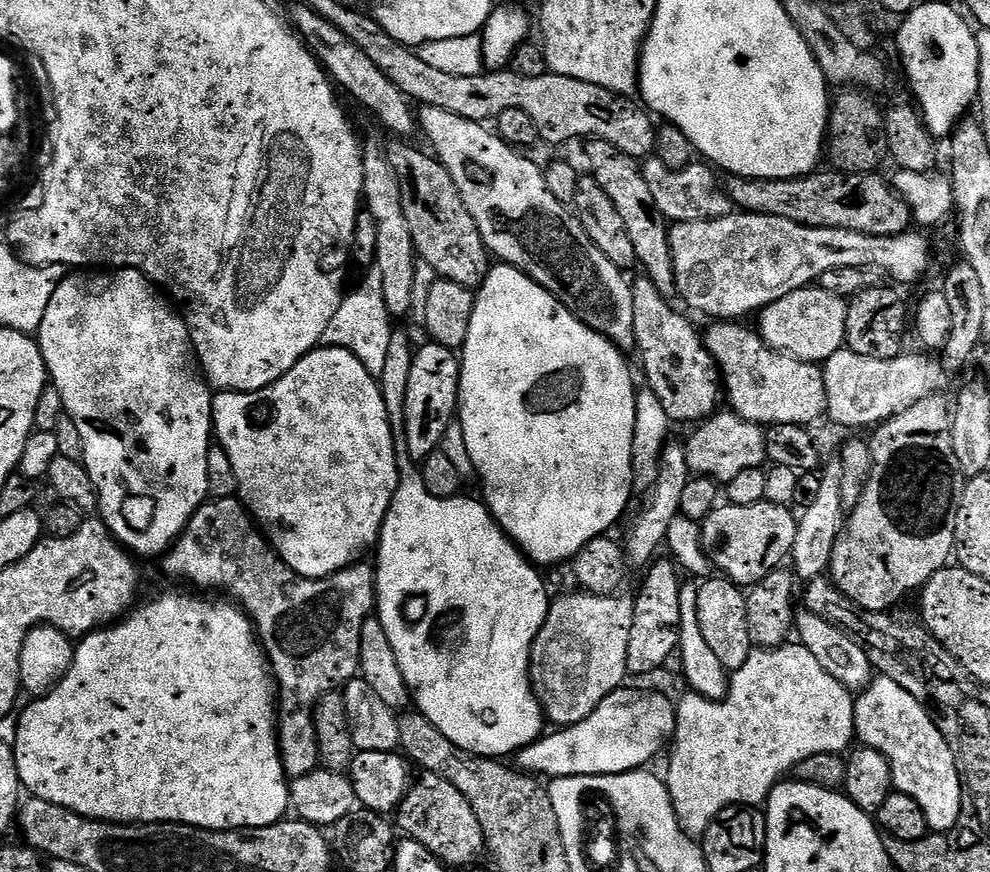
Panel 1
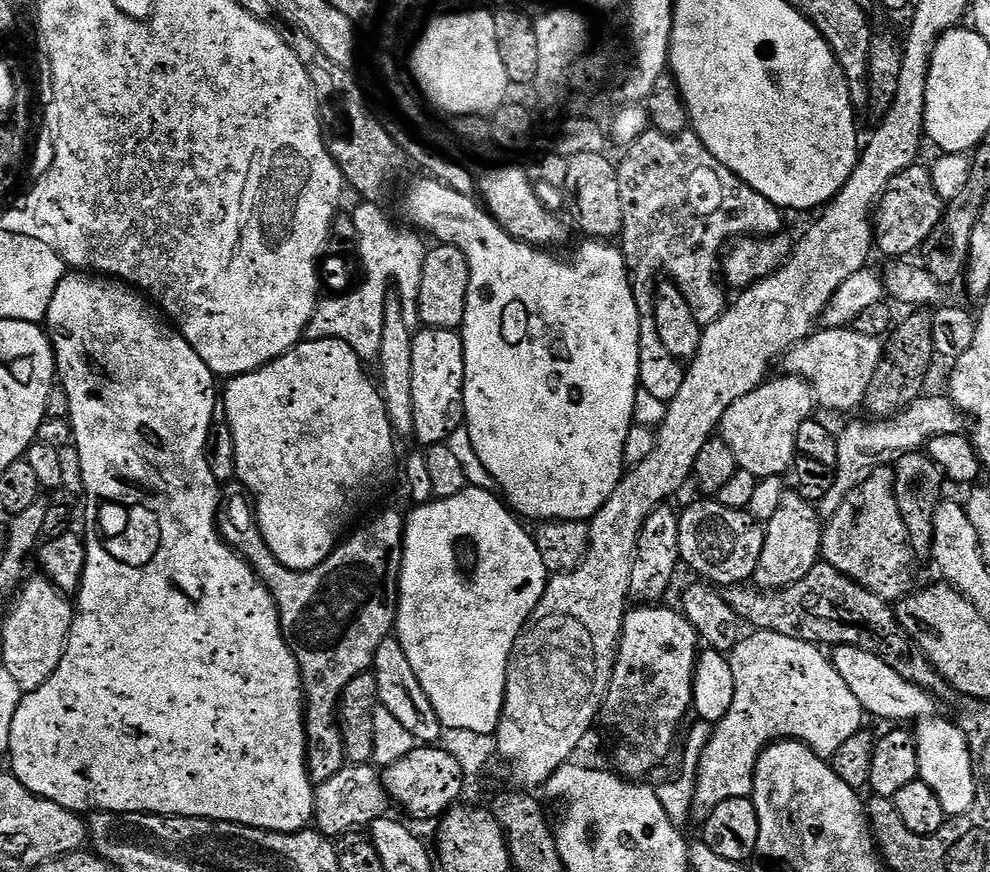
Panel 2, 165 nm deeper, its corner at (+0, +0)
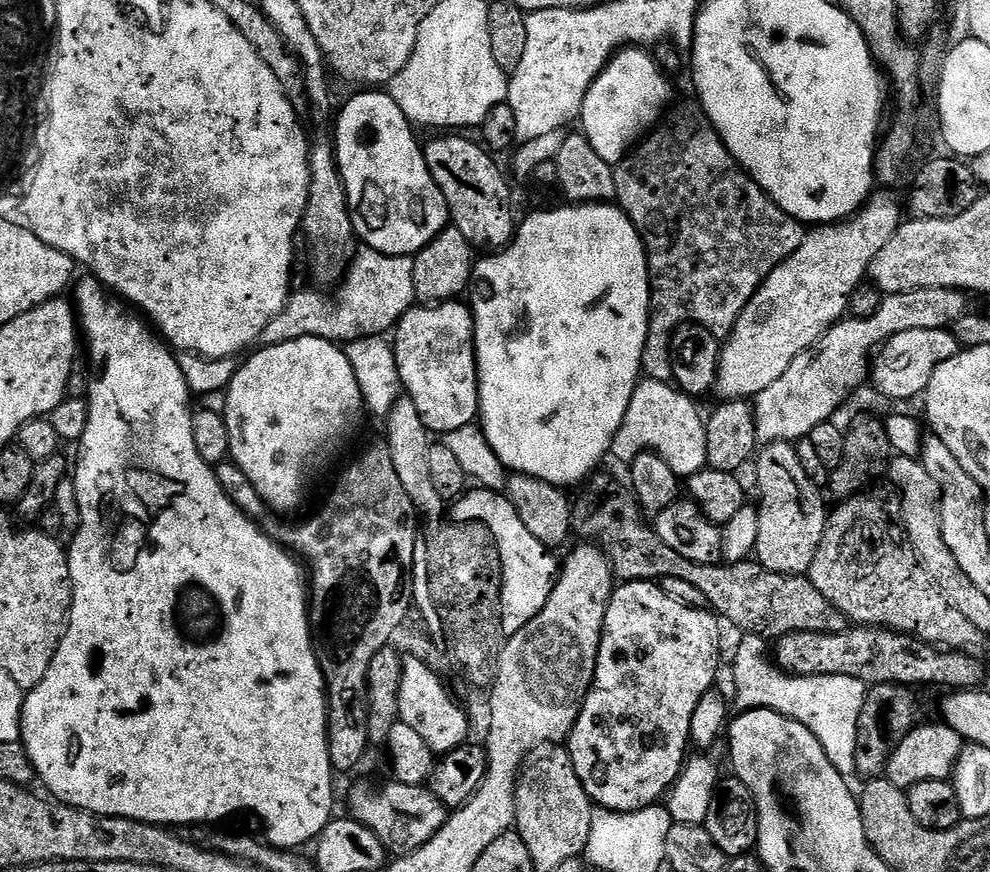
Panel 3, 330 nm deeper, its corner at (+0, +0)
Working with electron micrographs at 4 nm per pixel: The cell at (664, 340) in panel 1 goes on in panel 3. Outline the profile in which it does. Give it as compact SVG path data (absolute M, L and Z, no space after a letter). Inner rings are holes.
M699 103L684 104L676 113L674 112L647 139L637 144L635 149L628 153L628 157L622 163L615 165L616 173L614 174L614 182L616 183L615 203L634 222L634 226L644 238L645 248L648 249L648 273L652 279L652 311L648 314L648 334L646 346L643 348L643 366L641 371L647 379L662 381L664 383L669 383L673 376L672 335L675 334L677 328L681 324L701 324L702 326L706 326L706 330L710 330L710 334L727 338L734 330L742 312L746 310L750 298L754 298L754 294L760 289L761 284L764 283L768 275L787 256L794 254L794 250L798 250L798 246L802 246L806 235L805 225L801 224L800 221L793 218L790 214L783 212L754 183L752 177L745 172L742 165L734 159L723 140L720 139L718 130L712 125L710 118L704 113L704 109L700 107Z

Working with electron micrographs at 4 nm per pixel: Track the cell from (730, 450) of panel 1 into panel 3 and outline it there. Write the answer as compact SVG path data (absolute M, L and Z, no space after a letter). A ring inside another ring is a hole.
M915 288L912 292L885 296L882 306L878 306L878 314L870 318L845 318L838 321L814 347L798 354L798 358L790 362L790 370L786 370L786 374L782 374L778 382L773 382L767 390L762 390L762 394L754 397L757 441L761 445L766 445L777 444L783 440L795 442L807 438L814 426L829 423L835 417L832 415L843 406L844 399L867 376L869 379L874 353L890 338L894 338L894 334L902 334L906 330L951 329L958 322L958 318L968 315L968 300L969 297L958 288Z

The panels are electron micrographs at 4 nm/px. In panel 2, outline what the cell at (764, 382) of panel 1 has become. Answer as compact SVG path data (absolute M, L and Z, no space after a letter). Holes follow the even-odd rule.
M855 327L824 328L813 331L803 342L794 345L782 358L783 371L790 376L799 376L812 386L812 395L824 408L832 412L852 412L859 409L866 398L866 390L874 378L874 370L878 370L878 362L884 356L884 344L879 336L858 334Z

